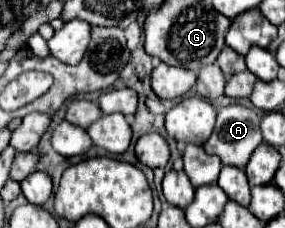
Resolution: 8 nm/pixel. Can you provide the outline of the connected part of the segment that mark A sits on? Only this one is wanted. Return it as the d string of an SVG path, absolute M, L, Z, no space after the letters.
M228 105L218 109L218 121L212 137L204 143L204 151L218 155L222 165L244 169L254 149L262 143L260 115L244 105Z

